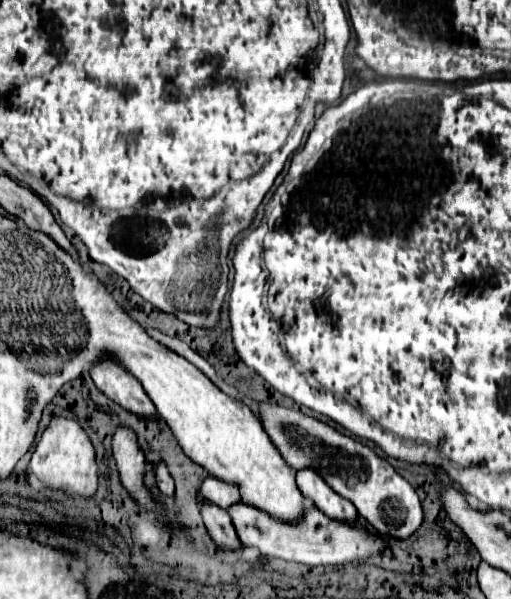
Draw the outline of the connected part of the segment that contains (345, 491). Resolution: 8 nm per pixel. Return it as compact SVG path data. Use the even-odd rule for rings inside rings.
M260 403L260 421L264 431L280 451L280 455L294 467L314 467L326 483L342 497L354 503L358 513L378 531L394 539L410 537L424 519L422 505L414 487L396 473L396 469L370 447L342 435L334 427L304 415L298 409Z

